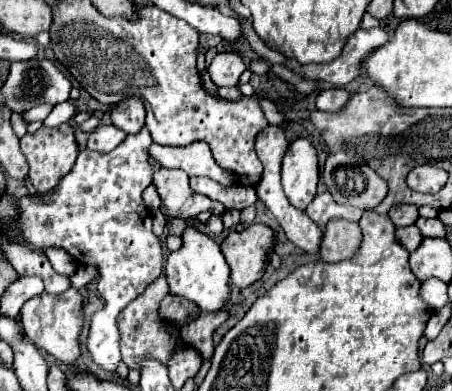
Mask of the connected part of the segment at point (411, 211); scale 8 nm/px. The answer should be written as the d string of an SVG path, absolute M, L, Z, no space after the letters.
M396 205L396 209L392 209L388 217L392 219L396 227L408 227L408 225L414 225L418 219L418 207L416 205Z

